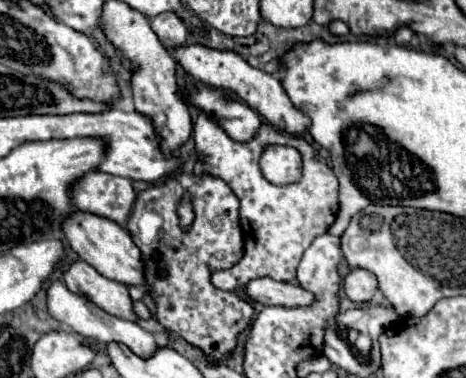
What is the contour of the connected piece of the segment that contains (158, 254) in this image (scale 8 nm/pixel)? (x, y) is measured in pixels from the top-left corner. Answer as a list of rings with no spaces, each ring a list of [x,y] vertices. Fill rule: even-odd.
[[[176,173],[162,183],[144,189],[134,205],[134,213],[128,221],[128,231],[134,243],[142,251],[146,265],[146,287],[154,297],[156,311],[154,317],[172,333],[178,333],[194,347],[202,349],[212,361],[224,359],[234,347],[238,333],[244,331],[252,321],[252,307],[232,291],[220,291],[212,285],[212,271],[228,269],[236,265],[244,253],[244,241],[238,219],[238,199],[230,187],[210,175]],[[184,193],[192,195],[196,219],[190,231],[182,231],[176,215],[176,207]],[[140,209],[140,211],[136,211]],[[144,211],[158,211],[164,217],[164,227],[160,237],[150,245],[140,243],[136,221]]]

